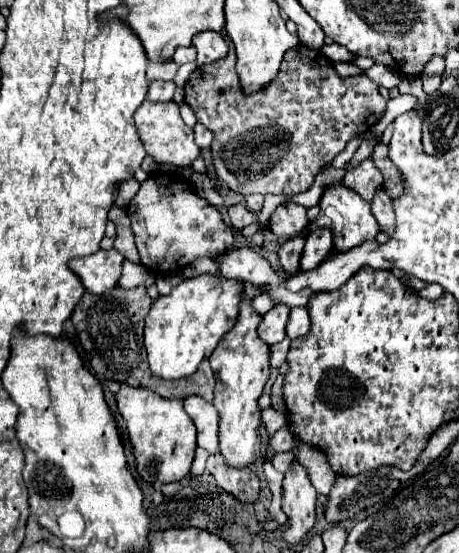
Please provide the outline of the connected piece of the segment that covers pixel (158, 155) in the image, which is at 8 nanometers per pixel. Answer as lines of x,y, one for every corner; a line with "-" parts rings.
145,100
137,112
135,112
135,126
139,132
139,138
147,150
147,154
157,164
173,164
173,166
189,166
199,156
199,148
193,140
193,130
185,126
185,122
179,116
177,102
151,102

